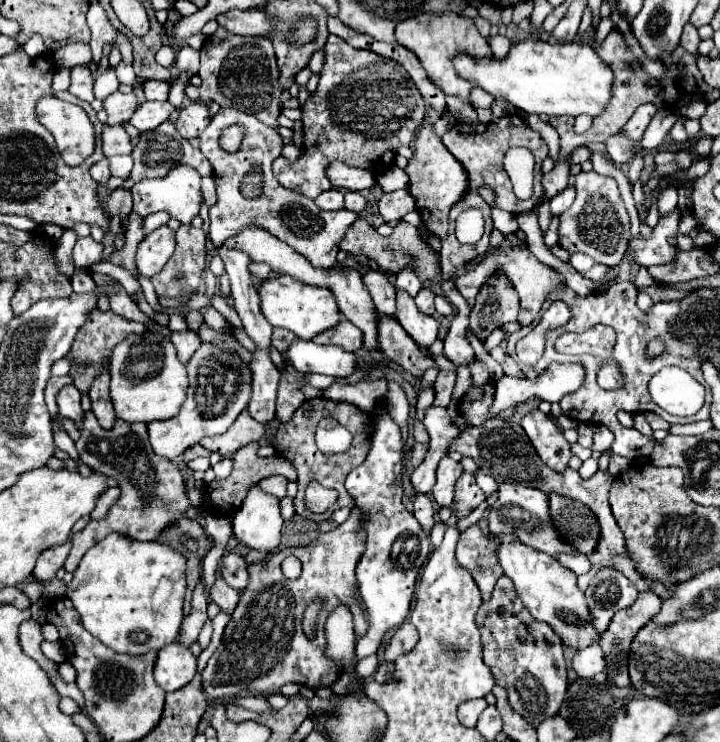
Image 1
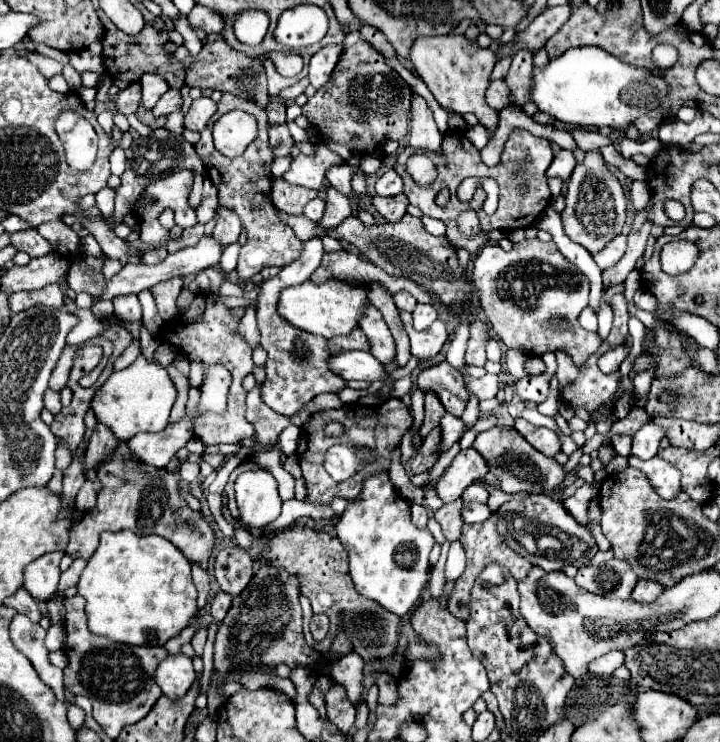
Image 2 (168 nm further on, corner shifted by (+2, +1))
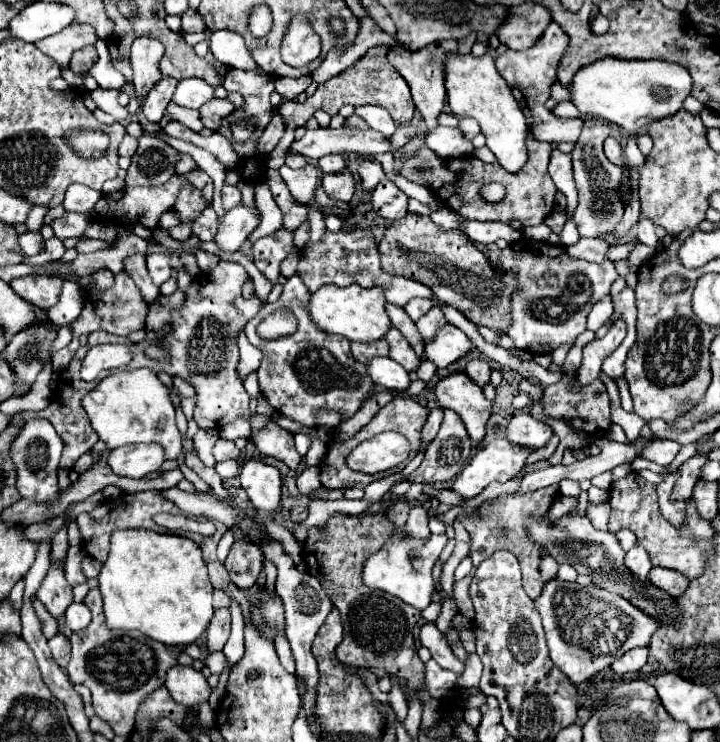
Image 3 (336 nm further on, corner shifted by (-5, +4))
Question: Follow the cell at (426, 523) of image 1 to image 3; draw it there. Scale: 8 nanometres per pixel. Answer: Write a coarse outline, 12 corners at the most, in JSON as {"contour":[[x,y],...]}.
{"contour":[[414,504],[404,524],[406,538],[428,540],[428,512]]}

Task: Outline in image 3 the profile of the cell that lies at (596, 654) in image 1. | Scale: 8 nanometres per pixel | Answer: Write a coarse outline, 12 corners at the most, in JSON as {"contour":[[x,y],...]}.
{"contour":[[634,648],[612,664],[618,674],[638,672],[648,648]]}

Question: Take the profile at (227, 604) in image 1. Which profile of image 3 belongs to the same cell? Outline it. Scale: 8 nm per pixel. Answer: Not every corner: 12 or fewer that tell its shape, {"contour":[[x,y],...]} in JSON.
{"contour":[[220,608],[206,630],[208,652],[224,648],[230,636],[230,610]]}

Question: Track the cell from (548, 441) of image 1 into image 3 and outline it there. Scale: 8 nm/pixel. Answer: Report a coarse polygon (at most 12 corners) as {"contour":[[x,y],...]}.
{"contour":[[528,412],[514,414],[506,438],[520,446],[542,448],[552,428]]}

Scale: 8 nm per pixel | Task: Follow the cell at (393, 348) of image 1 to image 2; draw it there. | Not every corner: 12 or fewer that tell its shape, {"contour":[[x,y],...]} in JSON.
{"contour":[[447,361],[425,367],[417,377],[433,389],[451,415],[463,415],[469,399],[461,373]]}

